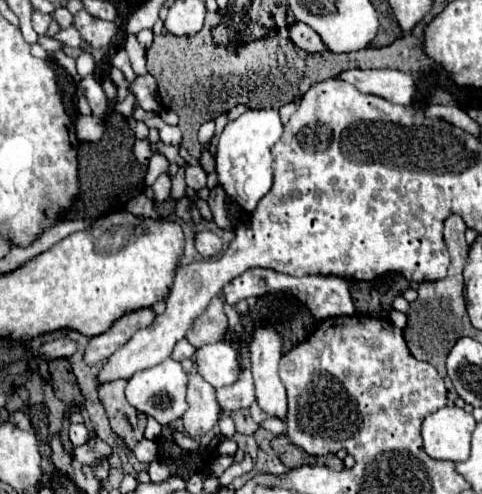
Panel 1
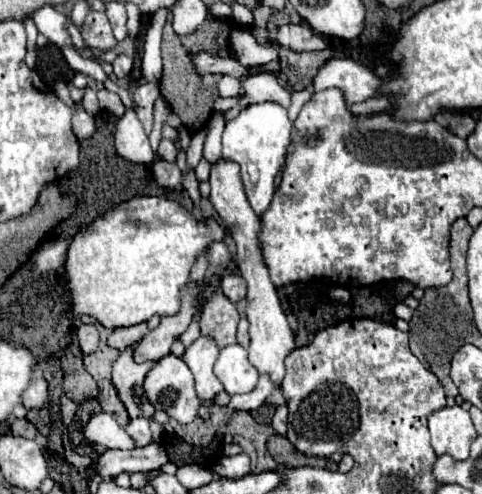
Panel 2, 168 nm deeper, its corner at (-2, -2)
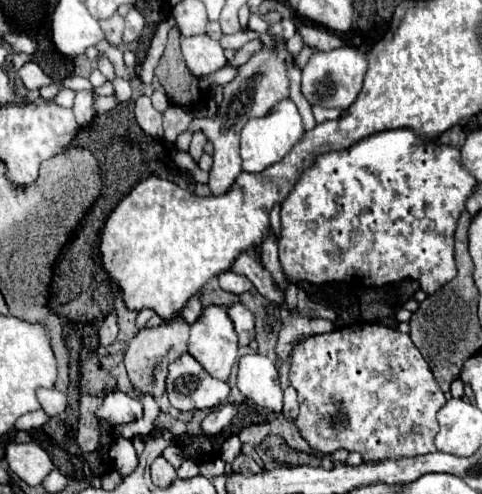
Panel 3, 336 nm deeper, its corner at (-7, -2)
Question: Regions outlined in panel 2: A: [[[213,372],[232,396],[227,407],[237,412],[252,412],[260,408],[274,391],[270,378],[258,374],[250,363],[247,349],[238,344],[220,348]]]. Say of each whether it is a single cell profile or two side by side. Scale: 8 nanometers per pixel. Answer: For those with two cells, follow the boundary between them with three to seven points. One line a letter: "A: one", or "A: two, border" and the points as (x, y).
A: two, border (261, 376), (251, 390), (236, 393), (232, 396)

